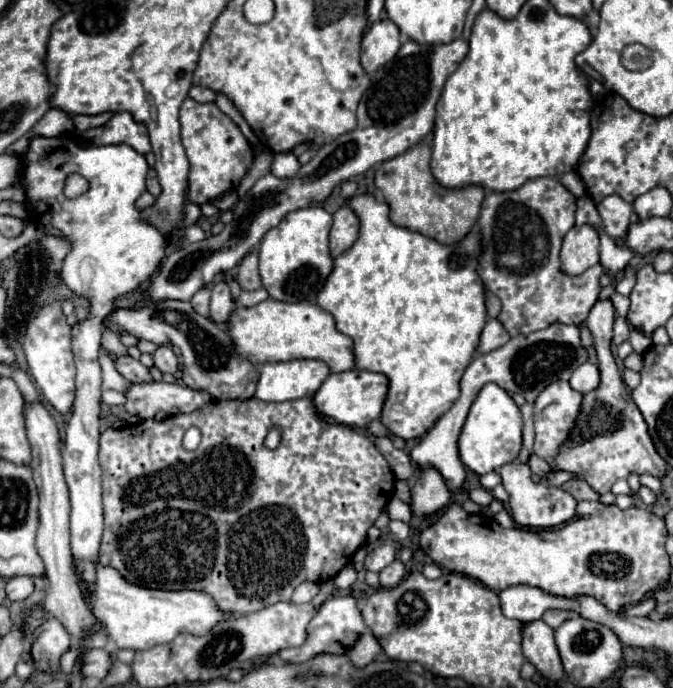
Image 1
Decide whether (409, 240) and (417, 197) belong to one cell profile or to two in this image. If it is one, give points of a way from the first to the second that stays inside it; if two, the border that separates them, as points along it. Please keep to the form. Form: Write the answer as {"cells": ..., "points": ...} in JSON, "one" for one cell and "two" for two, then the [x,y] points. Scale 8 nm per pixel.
{"cells":"two","points":[[381,198],[389,204],[390,220],[395,225],[411,229],[411,231],[426,235],[445,245],[452,245],[460,241],[478,224]]}

